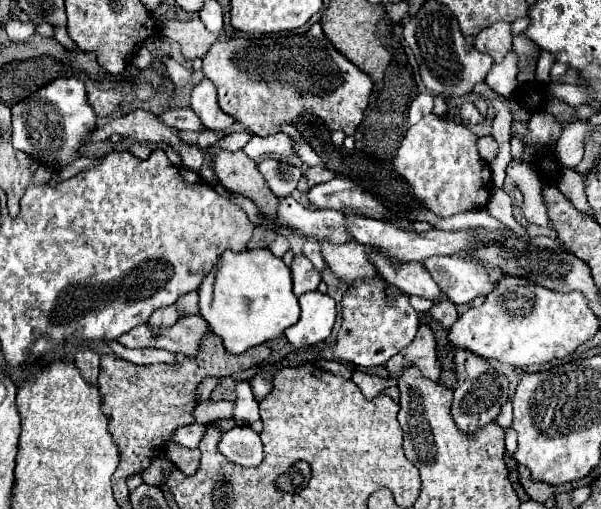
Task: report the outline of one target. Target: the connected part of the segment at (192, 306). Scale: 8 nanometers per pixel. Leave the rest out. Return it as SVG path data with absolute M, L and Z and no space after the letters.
M192 290L192 292L184 294L184 296L180 296L178 302L176 302L176 306L178 306L180 318L186 318L186 316L192 316L192 314L198 314L198 310L200 310L200 308L198 308L198 292Z

